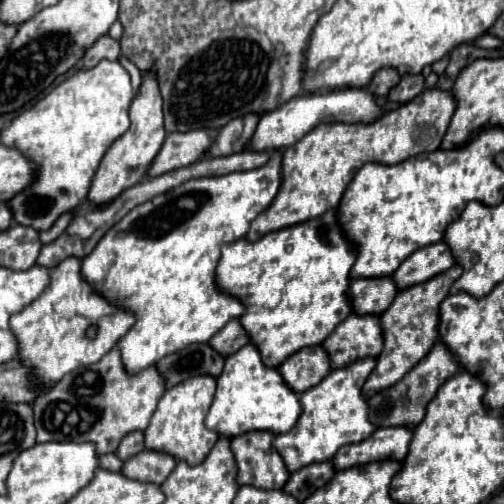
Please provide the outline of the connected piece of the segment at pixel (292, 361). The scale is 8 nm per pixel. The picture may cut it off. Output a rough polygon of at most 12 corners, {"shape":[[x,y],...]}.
{"shape":[[322,346],[292,354],[280,368],[298,394],[332,370]]}

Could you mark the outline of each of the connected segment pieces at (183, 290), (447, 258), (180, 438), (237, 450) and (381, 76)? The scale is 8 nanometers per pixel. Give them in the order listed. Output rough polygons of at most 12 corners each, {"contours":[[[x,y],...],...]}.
{"contours":[[[262,168],[130,210],[82,276],[136,314],[128,374],[248,310],[216,284],[280,186]],[[442,240],[410,254],[392,274],[400,290],[456,264]],[[216,378],[168,388],[144,430],[148,450],[190,466],[218,434],[204,426]],[[274,432],[232,438],[238,484],[280,490],[290,478]],[[382,68],[374,74],[368,90],[386,96],[400,82],[396,68]]]}

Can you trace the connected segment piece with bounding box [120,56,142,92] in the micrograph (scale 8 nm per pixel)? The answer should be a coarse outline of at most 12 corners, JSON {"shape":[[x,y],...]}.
{"shape":[[120,56],[124,68],[132,76],[132,86],[140,92],[142,72],[124,56]]}

